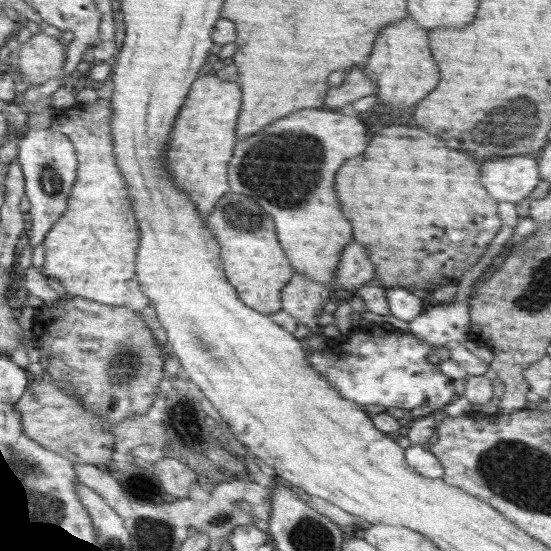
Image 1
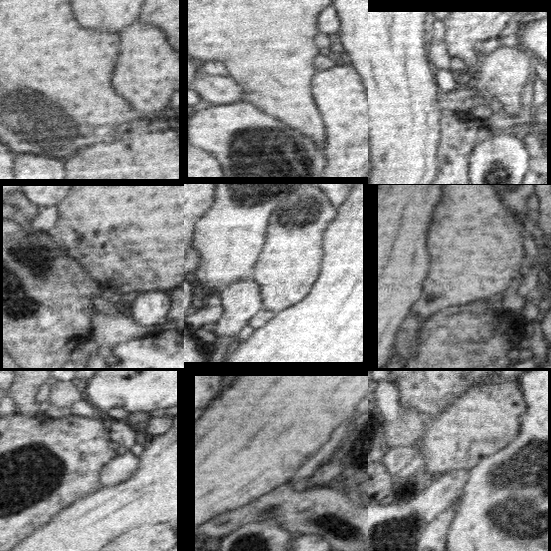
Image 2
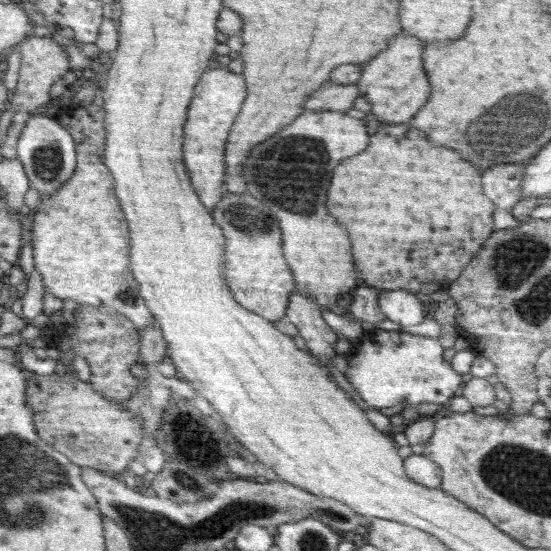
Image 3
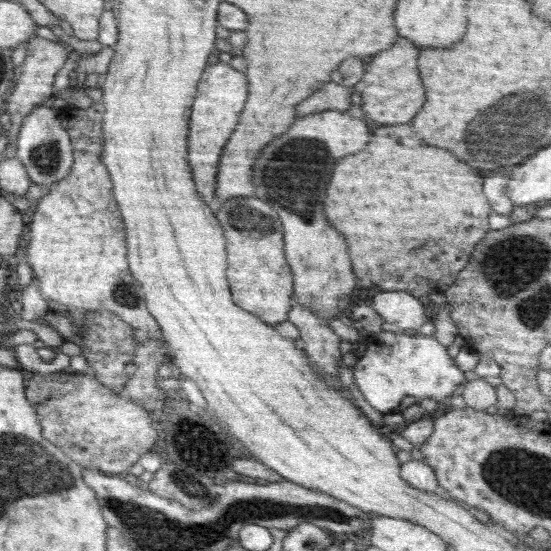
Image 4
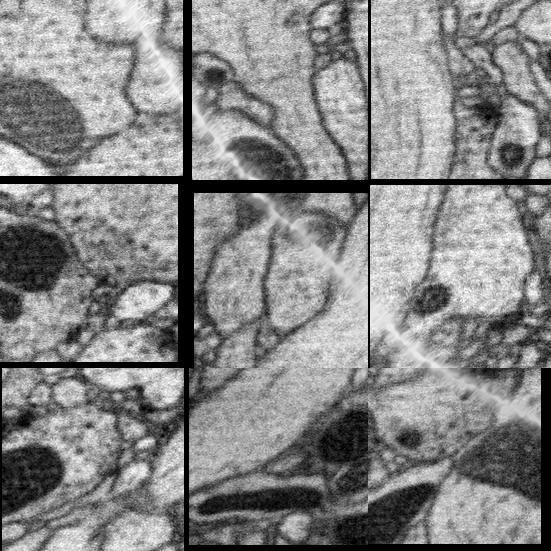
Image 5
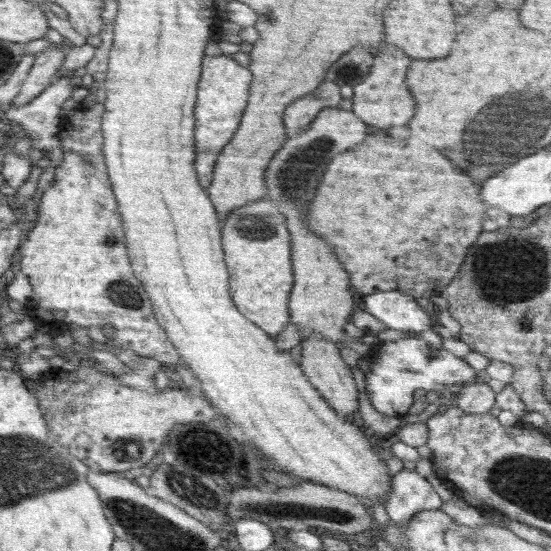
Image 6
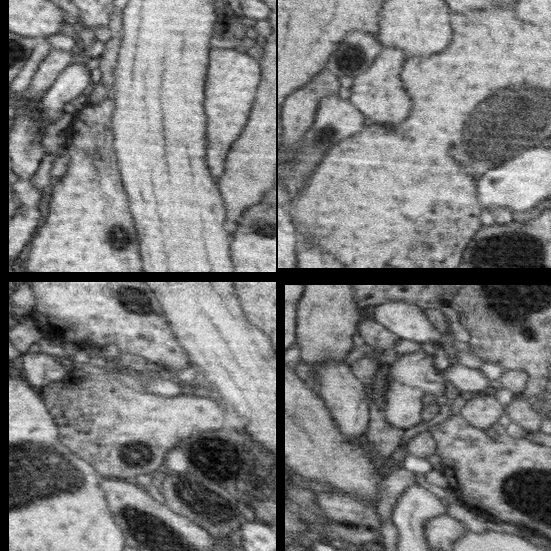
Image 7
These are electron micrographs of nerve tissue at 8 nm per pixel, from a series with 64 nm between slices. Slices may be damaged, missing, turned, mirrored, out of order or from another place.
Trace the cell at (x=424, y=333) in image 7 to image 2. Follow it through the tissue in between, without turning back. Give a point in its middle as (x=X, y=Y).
(x=150, y=306)

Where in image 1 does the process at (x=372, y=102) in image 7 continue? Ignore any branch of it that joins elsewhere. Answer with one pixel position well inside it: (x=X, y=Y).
(x=404, y=73)

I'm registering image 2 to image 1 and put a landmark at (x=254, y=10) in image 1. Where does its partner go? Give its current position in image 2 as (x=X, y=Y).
(x=300, y=3)

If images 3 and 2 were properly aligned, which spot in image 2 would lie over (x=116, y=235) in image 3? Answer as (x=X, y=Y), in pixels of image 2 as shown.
(x=444, y=235)

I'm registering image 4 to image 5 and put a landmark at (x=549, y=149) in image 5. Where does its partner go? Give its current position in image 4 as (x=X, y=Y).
(x=8, y=150)

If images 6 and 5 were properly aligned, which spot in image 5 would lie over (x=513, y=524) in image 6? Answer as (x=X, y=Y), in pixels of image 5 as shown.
(x=34, y=520)

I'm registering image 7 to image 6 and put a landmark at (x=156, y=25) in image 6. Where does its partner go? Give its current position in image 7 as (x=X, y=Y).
(x=165, y=21)

